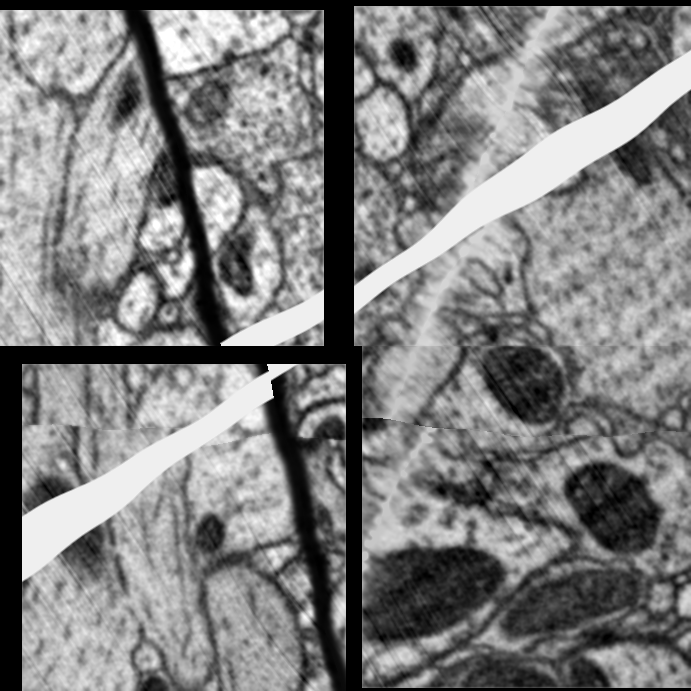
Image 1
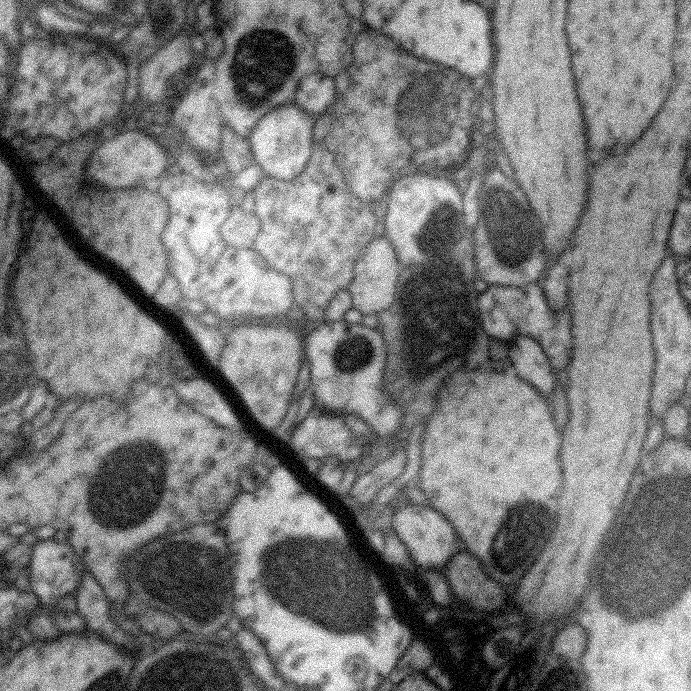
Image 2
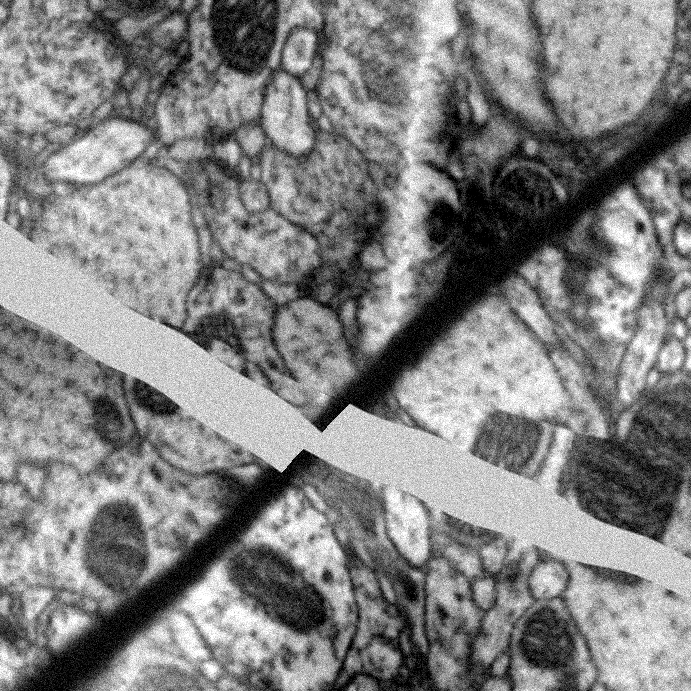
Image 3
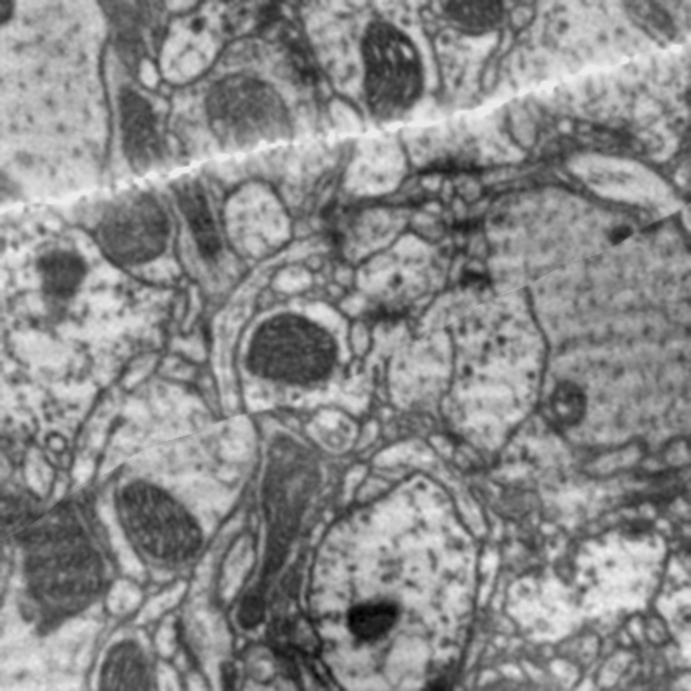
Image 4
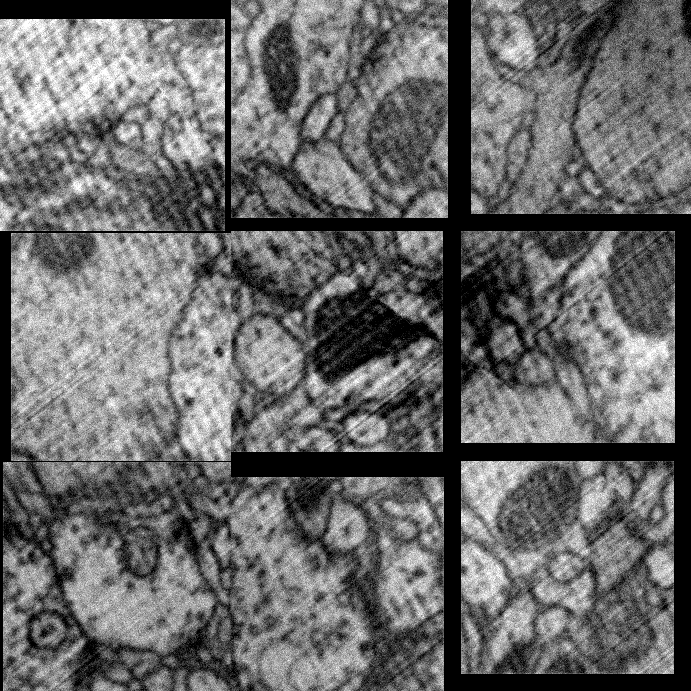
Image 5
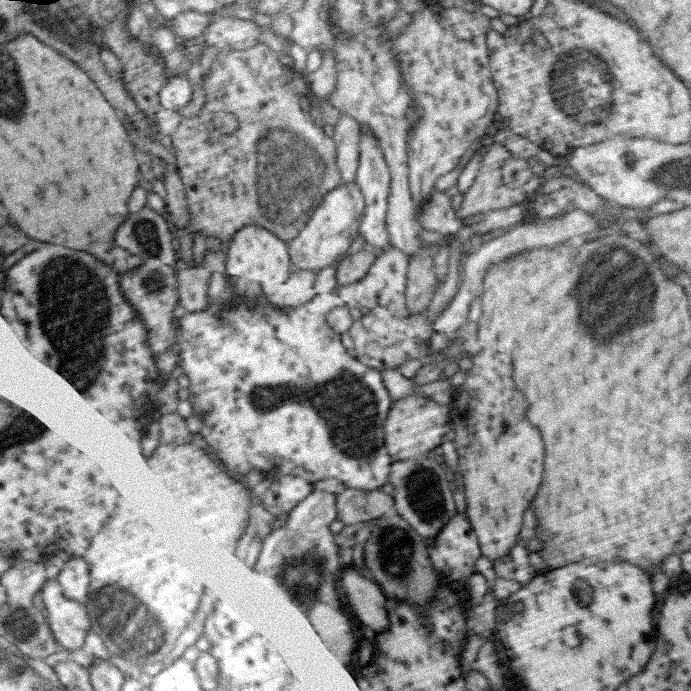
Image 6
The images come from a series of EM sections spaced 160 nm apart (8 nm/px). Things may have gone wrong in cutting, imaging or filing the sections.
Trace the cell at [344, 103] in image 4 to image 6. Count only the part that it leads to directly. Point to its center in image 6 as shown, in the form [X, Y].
[372, 176]

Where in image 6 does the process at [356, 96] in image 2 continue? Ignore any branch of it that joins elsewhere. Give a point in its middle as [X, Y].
[273, 172]

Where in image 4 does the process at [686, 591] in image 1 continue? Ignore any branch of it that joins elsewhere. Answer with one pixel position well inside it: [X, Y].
[614, 575]

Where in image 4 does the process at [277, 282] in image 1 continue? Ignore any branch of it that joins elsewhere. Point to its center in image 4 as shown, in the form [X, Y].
[291, 280]

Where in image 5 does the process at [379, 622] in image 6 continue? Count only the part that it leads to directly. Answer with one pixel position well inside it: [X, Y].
[347, 527]

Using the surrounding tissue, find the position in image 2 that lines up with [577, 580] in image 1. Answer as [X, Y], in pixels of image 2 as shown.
[156, 548]

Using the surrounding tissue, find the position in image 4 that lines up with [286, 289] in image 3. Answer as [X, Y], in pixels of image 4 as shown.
[413, 308]

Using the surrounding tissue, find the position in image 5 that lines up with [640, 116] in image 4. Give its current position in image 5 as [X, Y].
[25, 116]

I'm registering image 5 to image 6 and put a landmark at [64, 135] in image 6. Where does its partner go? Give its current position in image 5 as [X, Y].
[641, 90]

